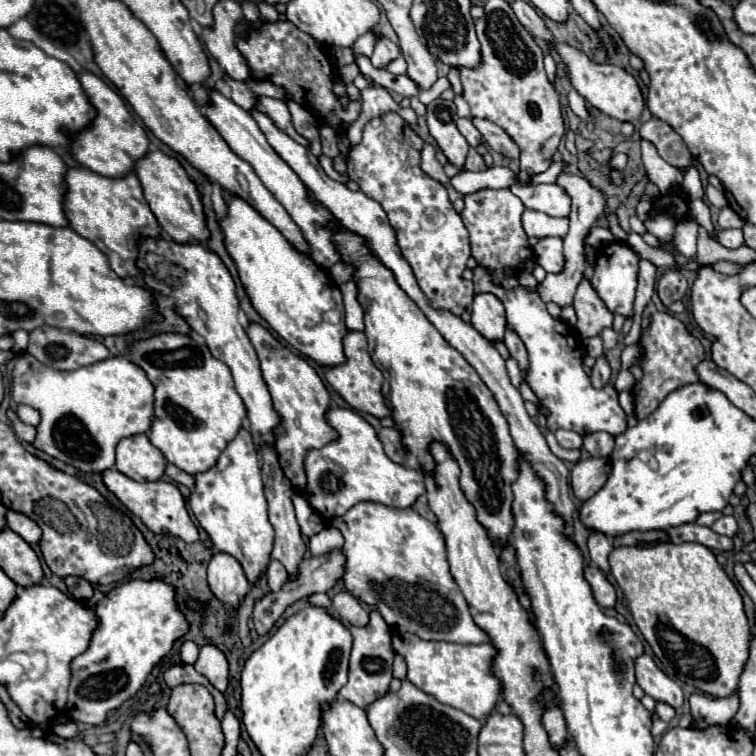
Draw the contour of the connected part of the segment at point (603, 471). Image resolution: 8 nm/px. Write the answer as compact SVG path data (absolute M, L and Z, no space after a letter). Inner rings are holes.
M588 458L576 462L576 466L570 472L570 486L578 500L592 498L604 484L610 472L608 460Z

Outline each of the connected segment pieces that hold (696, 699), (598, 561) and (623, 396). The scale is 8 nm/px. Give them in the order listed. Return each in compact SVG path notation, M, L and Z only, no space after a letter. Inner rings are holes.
M694 692L690 696L690 710L692 716L698 718L702 716L708 724L728 724L740 706L740 698L738 692L732 692L728 698L714 698L710 694L702 694L702 692Z
M590 532L590 538L588 538L588 550L590 550L590 560L602 570L602 572L610 572L610 566L608 566L608 554L612 552L612 542L608 536L604 534L596 534L596 532Z
M630 390L620 392L620 394L618 394L618 400L620 400L622 410L624 410L628 416L634 416L634 398L632 398L632 392L630 392Z

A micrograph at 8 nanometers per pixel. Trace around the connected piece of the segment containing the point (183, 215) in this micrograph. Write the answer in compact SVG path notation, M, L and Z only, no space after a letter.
M160 150L148 152L146 156L142 156L134 162L134 174L138 176L138 180L142 184L144 198L148 202L152 214L156 216L162 230L174 242L180 242L180 244L204 242L208 238L200 194L198 194L194 182L188 178L186 170L180 166L180 162L176 158L166 156Z

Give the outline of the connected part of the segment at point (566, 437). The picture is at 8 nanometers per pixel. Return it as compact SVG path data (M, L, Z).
M556 430L556 438L558 438L558 444L566 450L582 448L582 436L572 430Z

